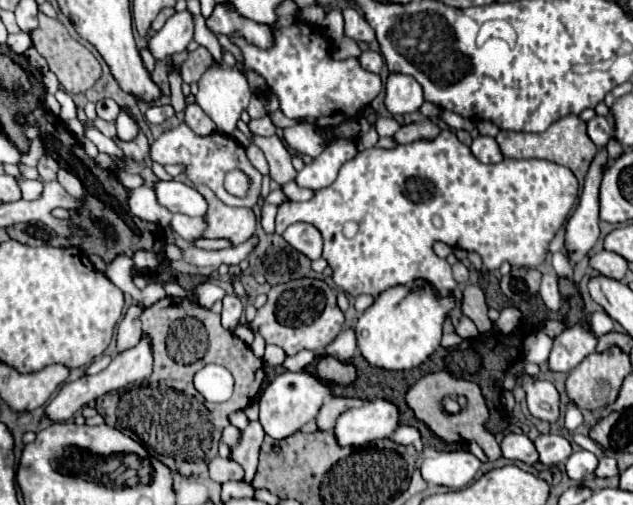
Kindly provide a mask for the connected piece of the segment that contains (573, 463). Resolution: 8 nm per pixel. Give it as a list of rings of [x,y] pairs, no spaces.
[[[585,449],[575,451],[565,463],[567,475],[577,483],[581,483],[587,475],[591,475],[597,469],[597,465],[599,465],[599,459],[591,451],[585,451]]]

